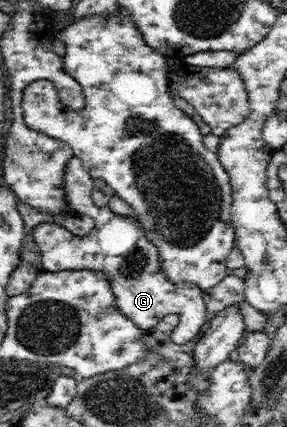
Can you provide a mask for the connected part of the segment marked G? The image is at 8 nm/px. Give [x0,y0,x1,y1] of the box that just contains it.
[33,156,206,344]

